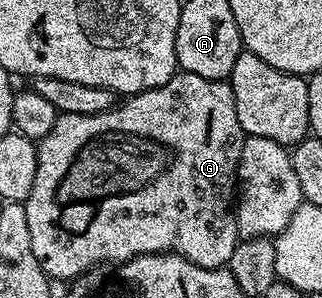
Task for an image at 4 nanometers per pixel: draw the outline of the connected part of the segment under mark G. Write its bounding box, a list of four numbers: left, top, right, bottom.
[25,72,245,280]

